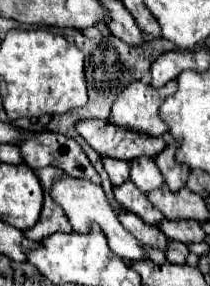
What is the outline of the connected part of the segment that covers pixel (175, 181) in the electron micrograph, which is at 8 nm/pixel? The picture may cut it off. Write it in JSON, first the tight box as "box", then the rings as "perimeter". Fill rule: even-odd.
{"box":[155,141,189,191],"perimeter":[[[175,141],[167,145],[167,149],[163,149],[163,153],[159,153],[159,157],[155,157],[157,167],[163,173],[163,181],[169,185],[171,191],[177,191],[185,185],[187,177],[189,177],[189,169],[187,165],[177,165],[175,161]]]}

